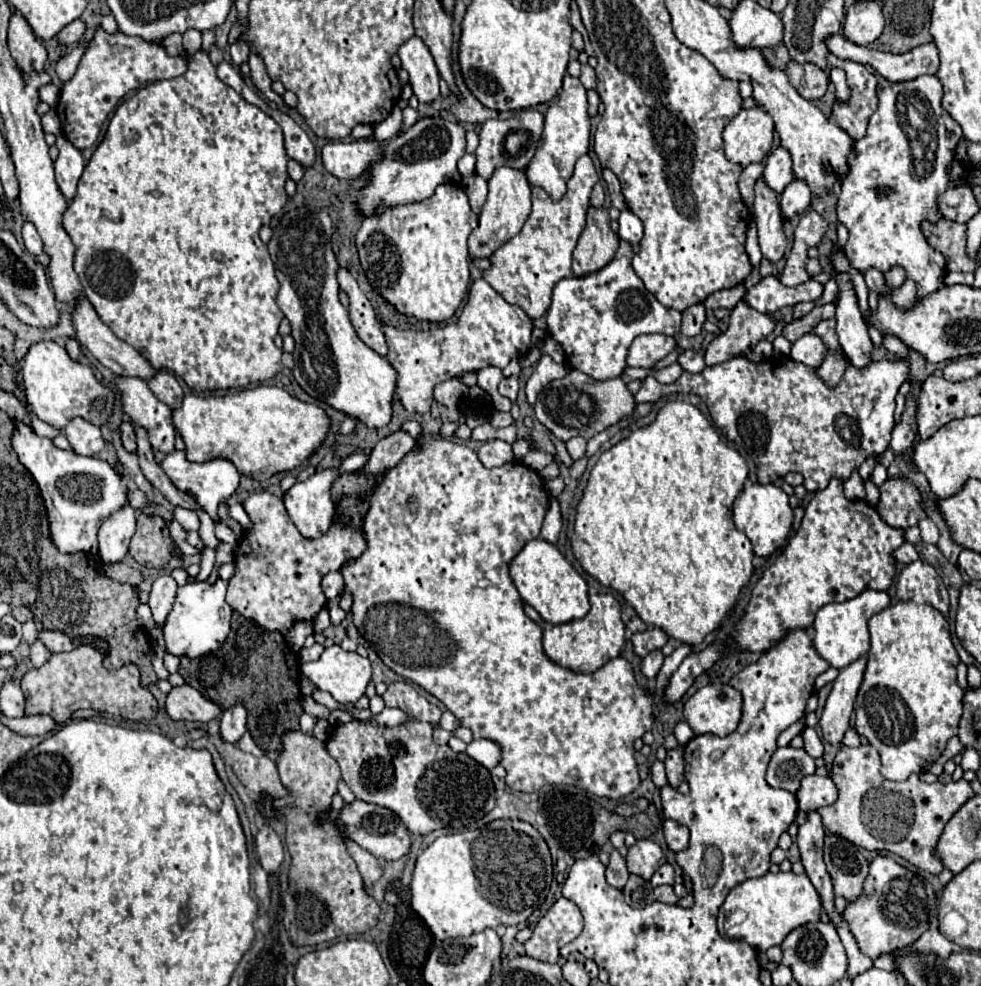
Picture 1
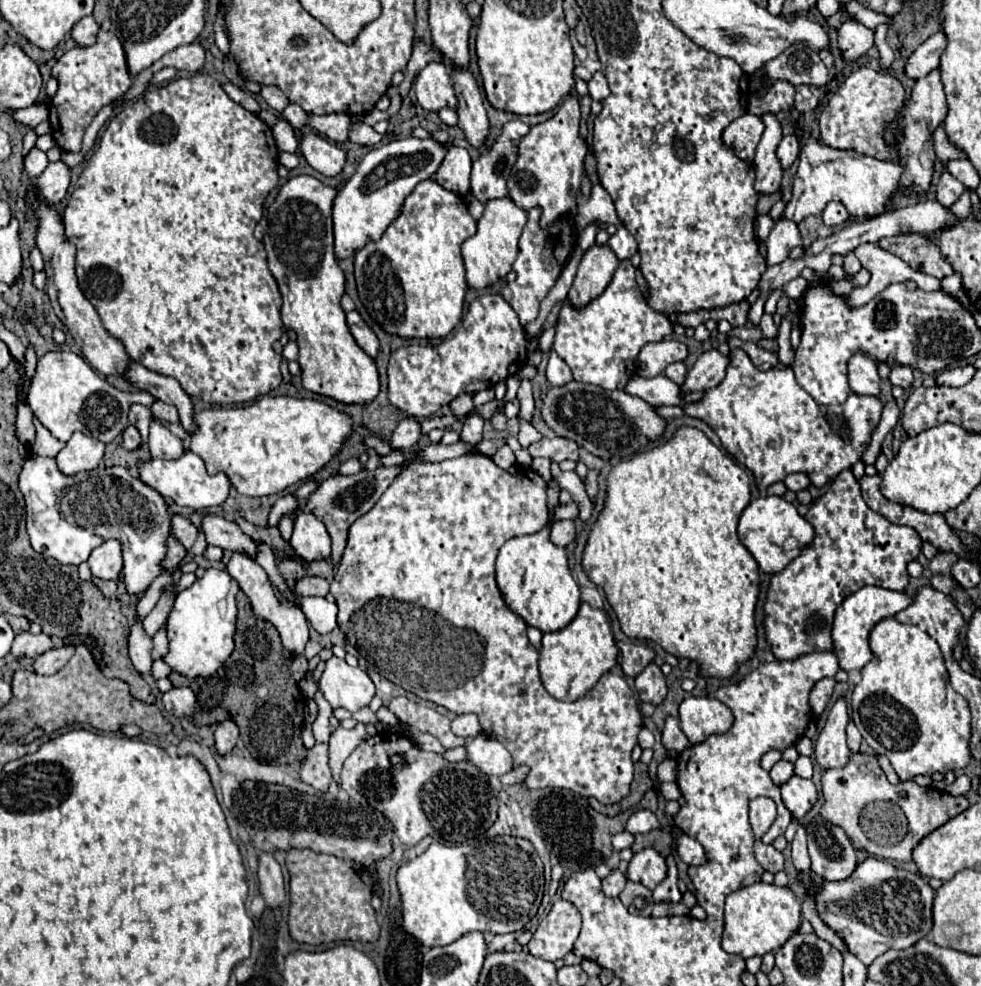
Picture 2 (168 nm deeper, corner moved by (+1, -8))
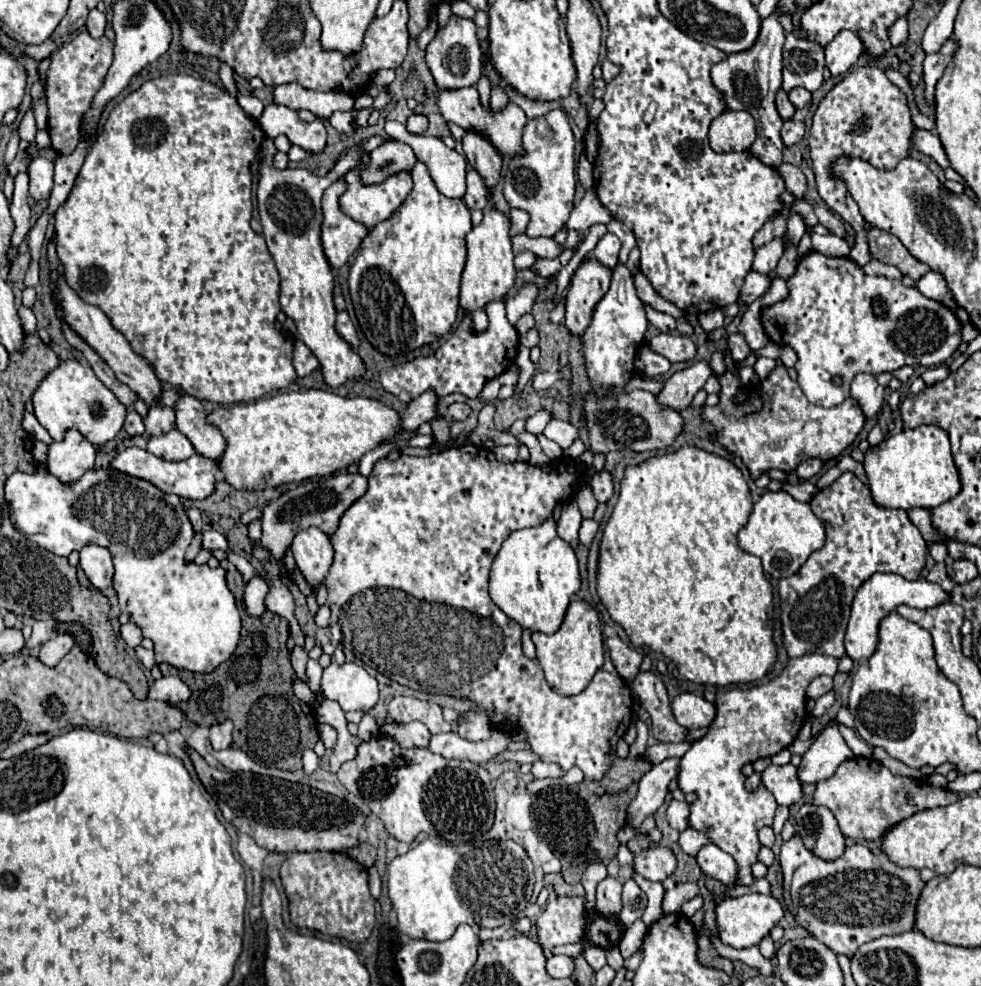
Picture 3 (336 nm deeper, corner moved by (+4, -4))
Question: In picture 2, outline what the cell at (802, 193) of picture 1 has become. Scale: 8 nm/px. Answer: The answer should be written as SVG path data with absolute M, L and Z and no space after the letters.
M779 218L767 238L767 264L779 264L787 258L789 250L801 244L801 234L797 224L789 218Z

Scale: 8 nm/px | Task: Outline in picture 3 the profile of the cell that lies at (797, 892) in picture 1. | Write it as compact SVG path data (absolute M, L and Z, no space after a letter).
M746 894L740 898L722 900L714 908L714 916L716 916L718 936L724 944L728 944L732 948L748 948L748 946L756 946L762 938L766 938L770 934L770 930L784 916L784 910L782 910L782 904L778 900L774 900L772 896Z

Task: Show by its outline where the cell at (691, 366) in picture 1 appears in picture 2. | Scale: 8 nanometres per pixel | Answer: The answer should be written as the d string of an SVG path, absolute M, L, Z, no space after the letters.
M675 362L675 364L669 364L669 366L665 368L665 376L671 378L671 380L673 380L675 384L679 384L679 386L685 382L687 372L689 372L689 368L687 368L685 362Z

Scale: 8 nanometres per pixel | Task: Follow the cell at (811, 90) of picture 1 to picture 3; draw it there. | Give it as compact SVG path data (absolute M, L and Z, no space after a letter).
M794 88L794 90L788 92L788 98L790 98L790 102L792 102L796 108L804 108L804 106L810 102L812 94L810 94L806 88Z

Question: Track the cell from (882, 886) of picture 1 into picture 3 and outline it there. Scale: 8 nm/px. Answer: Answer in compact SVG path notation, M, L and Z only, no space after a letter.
M798 834L782 844L780 866L786 908L802 928L836 954L852 958L864 942L914 928L916 902L924 888L916 868L900 868L884 854L870 852L864 844L846 846L838 860L822 860L802 844Z

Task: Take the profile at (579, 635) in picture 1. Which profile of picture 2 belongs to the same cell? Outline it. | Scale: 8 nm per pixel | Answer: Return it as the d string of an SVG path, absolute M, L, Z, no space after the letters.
M583 602L571 624L567 624L563 630L543 634L543 646L539 650L541 682L545 690L557 700L577 700L617 664L617 656L619 648L615 644L605 610Z

